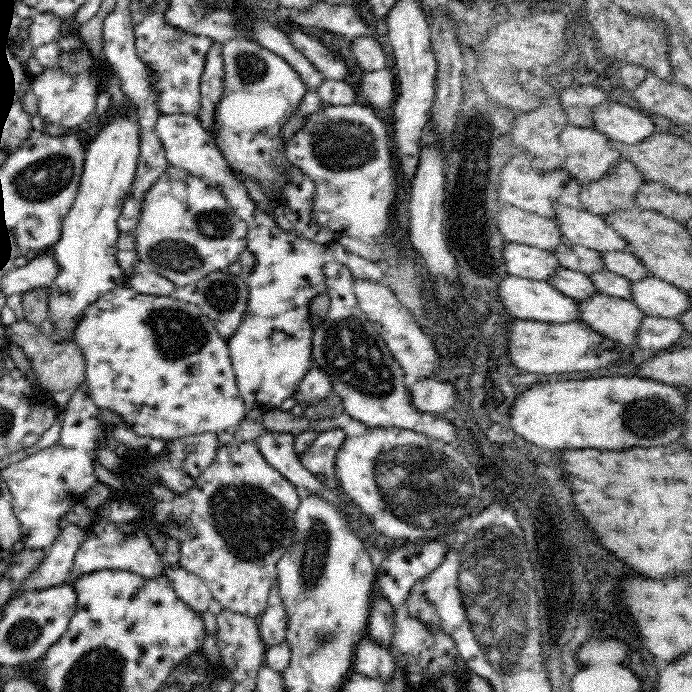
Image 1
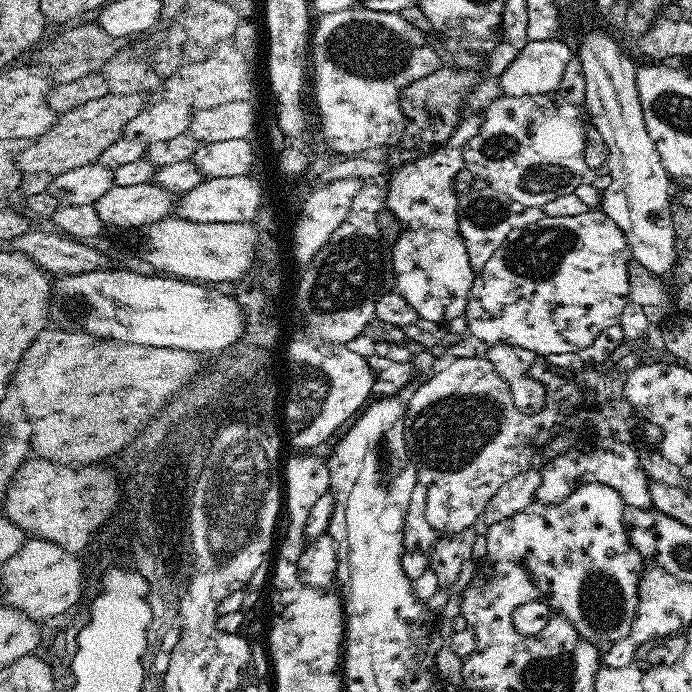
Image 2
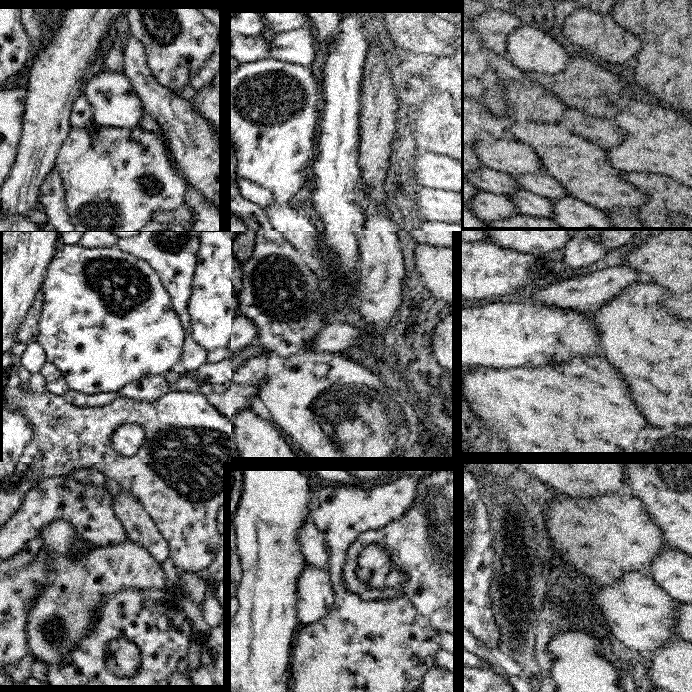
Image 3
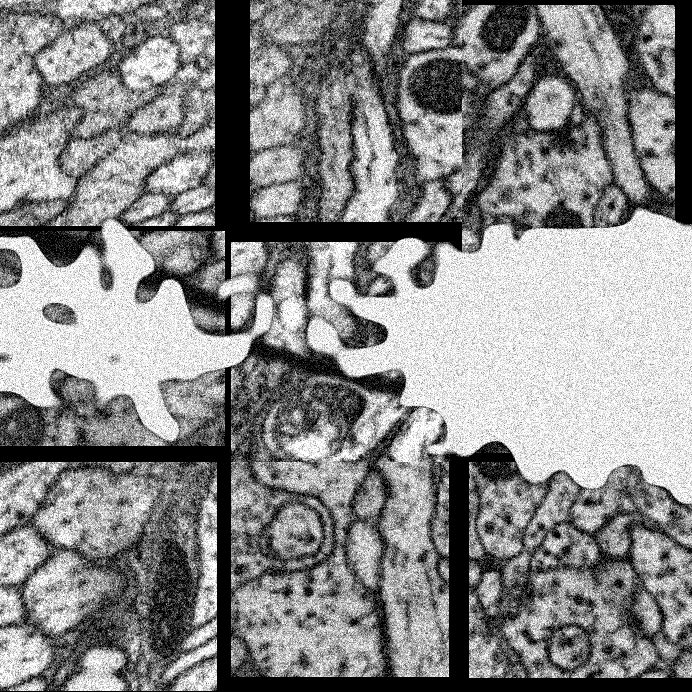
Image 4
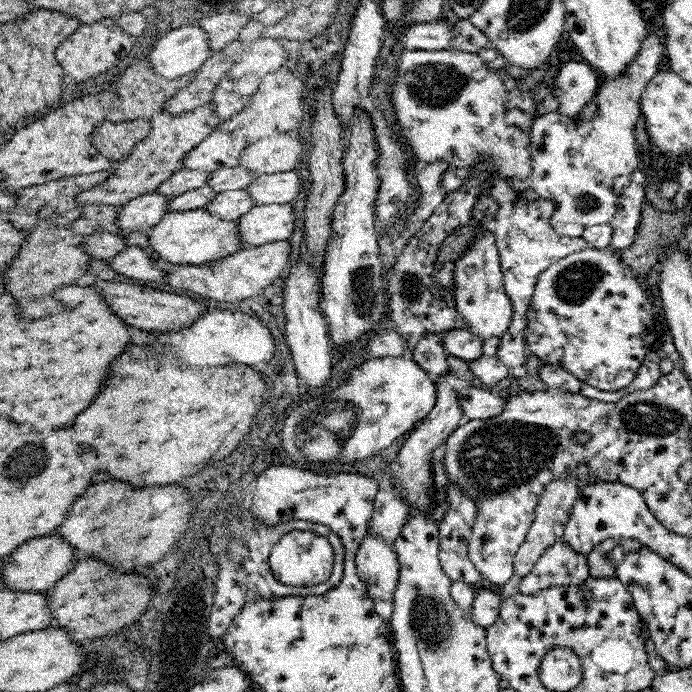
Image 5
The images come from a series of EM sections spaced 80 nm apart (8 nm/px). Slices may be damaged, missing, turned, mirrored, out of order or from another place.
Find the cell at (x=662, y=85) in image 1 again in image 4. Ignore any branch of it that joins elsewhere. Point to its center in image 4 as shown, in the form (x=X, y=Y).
(x=74, y=52)

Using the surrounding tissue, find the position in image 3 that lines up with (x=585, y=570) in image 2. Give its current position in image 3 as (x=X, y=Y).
(x=69, y=602)

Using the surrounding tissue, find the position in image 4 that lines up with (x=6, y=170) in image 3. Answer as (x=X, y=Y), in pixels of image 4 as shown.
(x=652, y=178)

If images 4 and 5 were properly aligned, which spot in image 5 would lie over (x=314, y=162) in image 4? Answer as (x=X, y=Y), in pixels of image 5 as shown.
(x=299, y=155)

